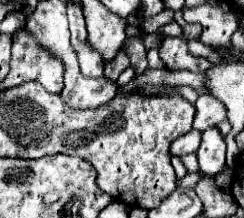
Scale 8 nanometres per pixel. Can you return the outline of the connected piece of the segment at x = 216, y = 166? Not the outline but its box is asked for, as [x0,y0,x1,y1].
[198,127,226,177]

